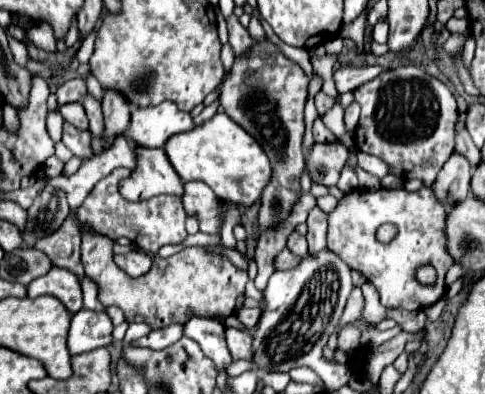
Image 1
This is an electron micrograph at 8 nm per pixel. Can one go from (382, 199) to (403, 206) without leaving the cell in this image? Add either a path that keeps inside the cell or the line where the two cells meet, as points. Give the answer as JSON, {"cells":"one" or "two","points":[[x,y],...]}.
{"cells":"one","points":[[391,206]]}

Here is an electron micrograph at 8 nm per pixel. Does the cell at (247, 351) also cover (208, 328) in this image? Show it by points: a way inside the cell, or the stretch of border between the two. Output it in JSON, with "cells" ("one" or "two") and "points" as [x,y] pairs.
{"cells":"two","points":[[226,328],[226,345],[229,349],[229,352],[231,353],[232,362]]}

